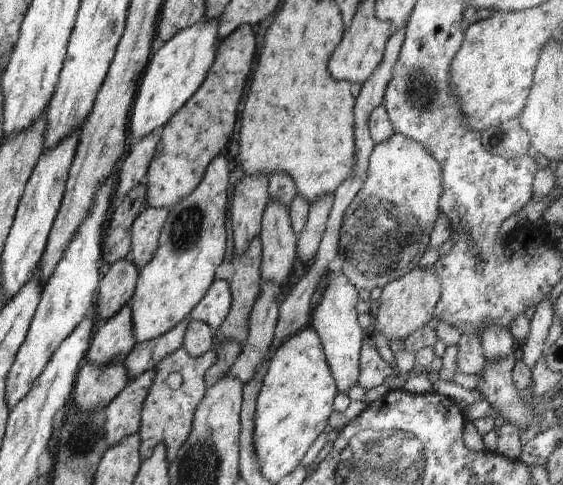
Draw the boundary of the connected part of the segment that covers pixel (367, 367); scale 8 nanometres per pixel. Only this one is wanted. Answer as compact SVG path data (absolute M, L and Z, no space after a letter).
M367 336L366 342L362 345L359 365L360 374L357 384L365 391L380 386L388 376L396 376L399 374L398 369L390 366L380 357L369 336Z

